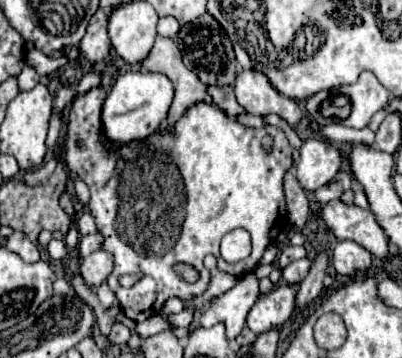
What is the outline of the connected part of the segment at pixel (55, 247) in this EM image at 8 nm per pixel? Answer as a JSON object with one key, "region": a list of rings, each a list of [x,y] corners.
{"region":[[[52,239],[46,247],[46,251],[54,260],[62,260],[67,255],[65,244],[61,240]]]}

